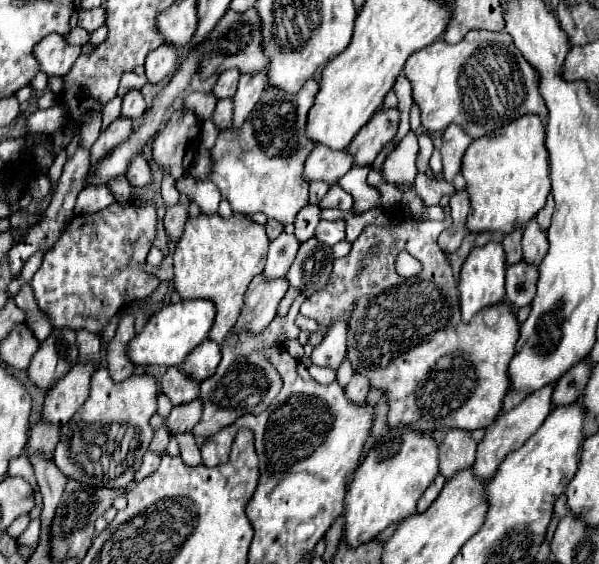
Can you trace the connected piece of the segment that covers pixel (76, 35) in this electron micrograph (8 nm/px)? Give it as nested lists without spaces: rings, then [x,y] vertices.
[[[77,26],[77,28],[71,28],[67,34],[63,34],[63,38],[65,38],[67,44],[79,44],[79,46],[83,46],[87,42],[87,38],[89,38],[89,32]]]

